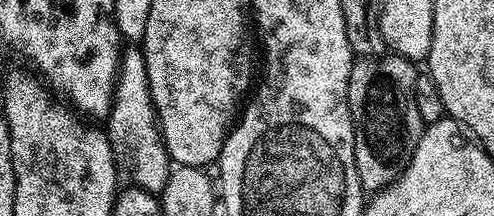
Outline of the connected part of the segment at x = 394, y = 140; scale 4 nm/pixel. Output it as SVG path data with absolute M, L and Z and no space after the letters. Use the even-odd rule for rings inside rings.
M388 53L378 57L363 57L351 64L349 77L349 109L355 130L355 164L357 177L361 181L364 192L374 193L383 190L391 183L396 183L399 175L409 165L413 153L417 149L417 141L423 136L424 123L421 113L417 113L415 100L416 64L403 56Z

